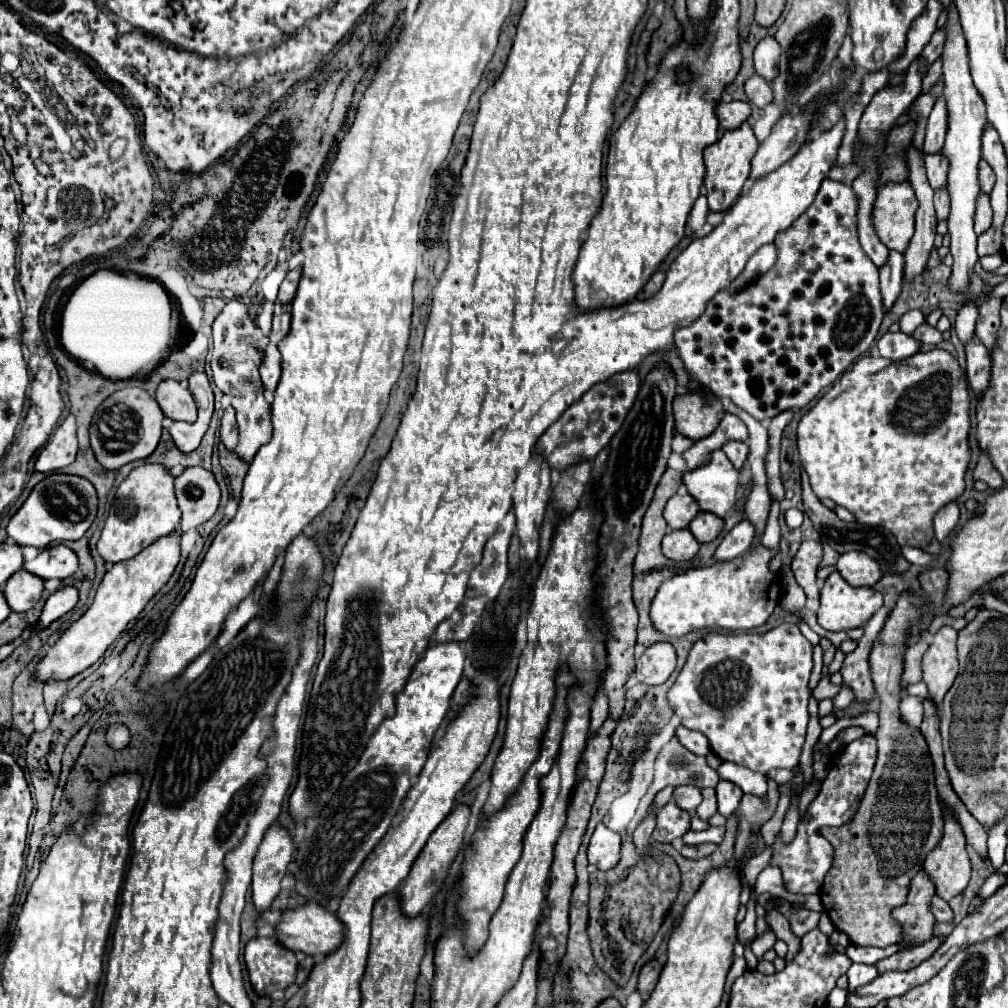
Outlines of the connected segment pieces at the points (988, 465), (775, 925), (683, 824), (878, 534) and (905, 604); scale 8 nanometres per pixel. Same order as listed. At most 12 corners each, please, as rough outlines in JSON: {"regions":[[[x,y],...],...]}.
{"regions":[[[981,453],[973,477],[991,489],[1005,485],[989,453]],[[777,909],[765,915],[773,933],[789,945],[785,963],[791,963],[801,951],[797,935],[787,917]],[[671,801],[657,813],[653,841],[689,831],[691,815]],[[803,473],[803,505],[821,541],[837,553],[871,555],[883,573],[911,563],[883,527],[841,521],[813,495]],[[905,589],[869,665],[879,757],[855,819],[823,827],[821,887],[853,945],[889,947],[891,909],[943,835],[933,761],[899,721]]]}

